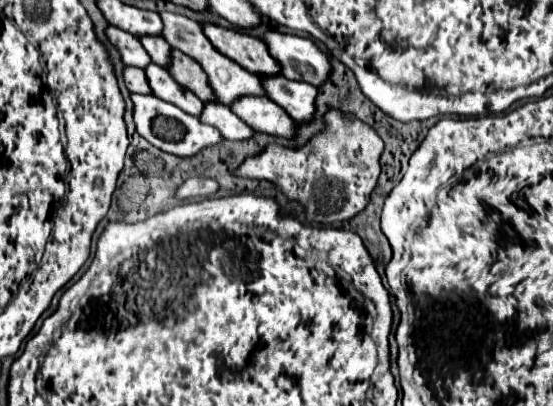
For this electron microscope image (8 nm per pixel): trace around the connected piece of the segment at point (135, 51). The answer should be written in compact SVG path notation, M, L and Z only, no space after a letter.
M109 25L109 29L105 29L105 35L107 35L109 43L119 51L121 61L125 65L135 65L135 67L141 67L141 69L145 65L149 65L151 57L147 55L147 51L143 49L143 45L137 41L135 35L125 33L123 29L113 27L113 25Z

